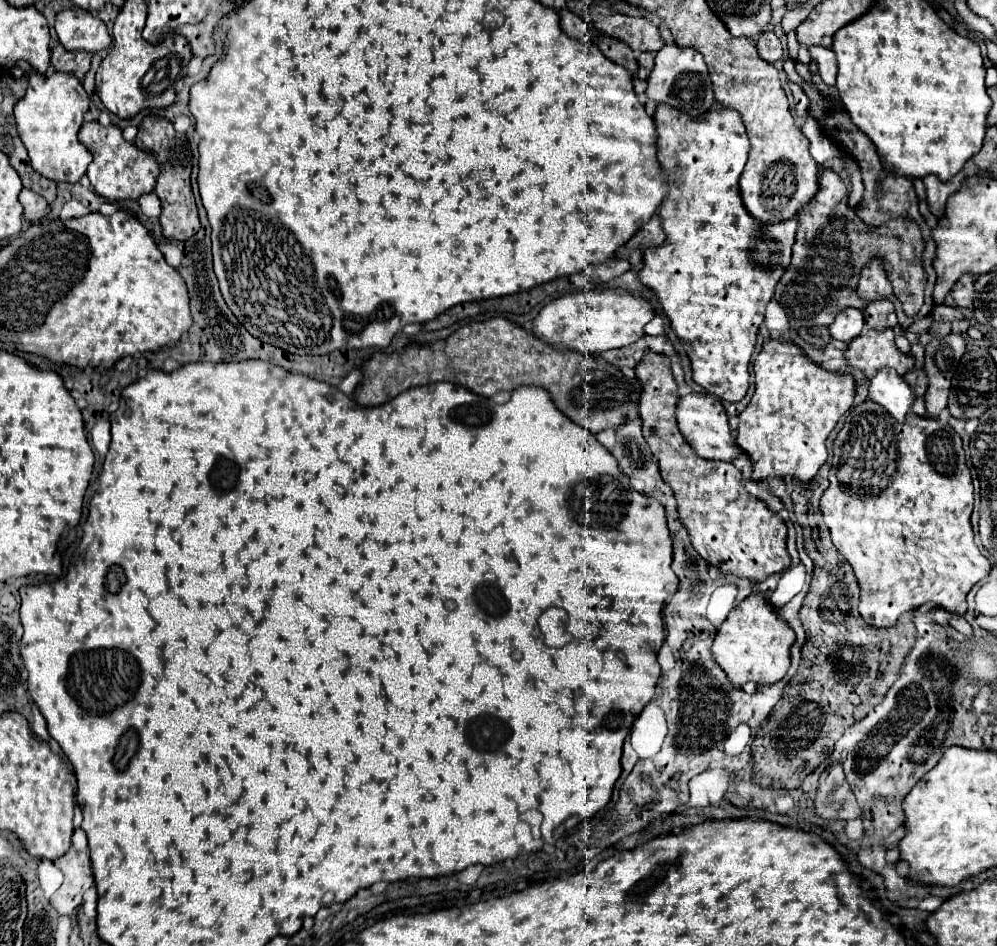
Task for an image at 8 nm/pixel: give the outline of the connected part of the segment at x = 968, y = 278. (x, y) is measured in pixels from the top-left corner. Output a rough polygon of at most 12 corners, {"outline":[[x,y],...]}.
{"outline":[[961,275],[953,287],[959,307],[973,307],[975,277]]}

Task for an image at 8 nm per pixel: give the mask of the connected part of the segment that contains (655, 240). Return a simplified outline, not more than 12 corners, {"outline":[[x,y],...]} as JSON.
{"outline":[[659,219],[651,223],[629,239],[629,249],[649,249],[665,241]]}

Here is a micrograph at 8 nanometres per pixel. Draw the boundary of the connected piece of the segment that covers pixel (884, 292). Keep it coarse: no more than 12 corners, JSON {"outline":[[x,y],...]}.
{"outline":[[882,261],[861,270],[859,295],[865,301],[893,295]]}

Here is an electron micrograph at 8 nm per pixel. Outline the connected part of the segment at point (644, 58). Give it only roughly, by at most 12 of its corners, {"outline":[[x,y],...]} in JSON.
{"outline":[[637,53],[639,79],[647,79],[655,65],[655,53]]}

